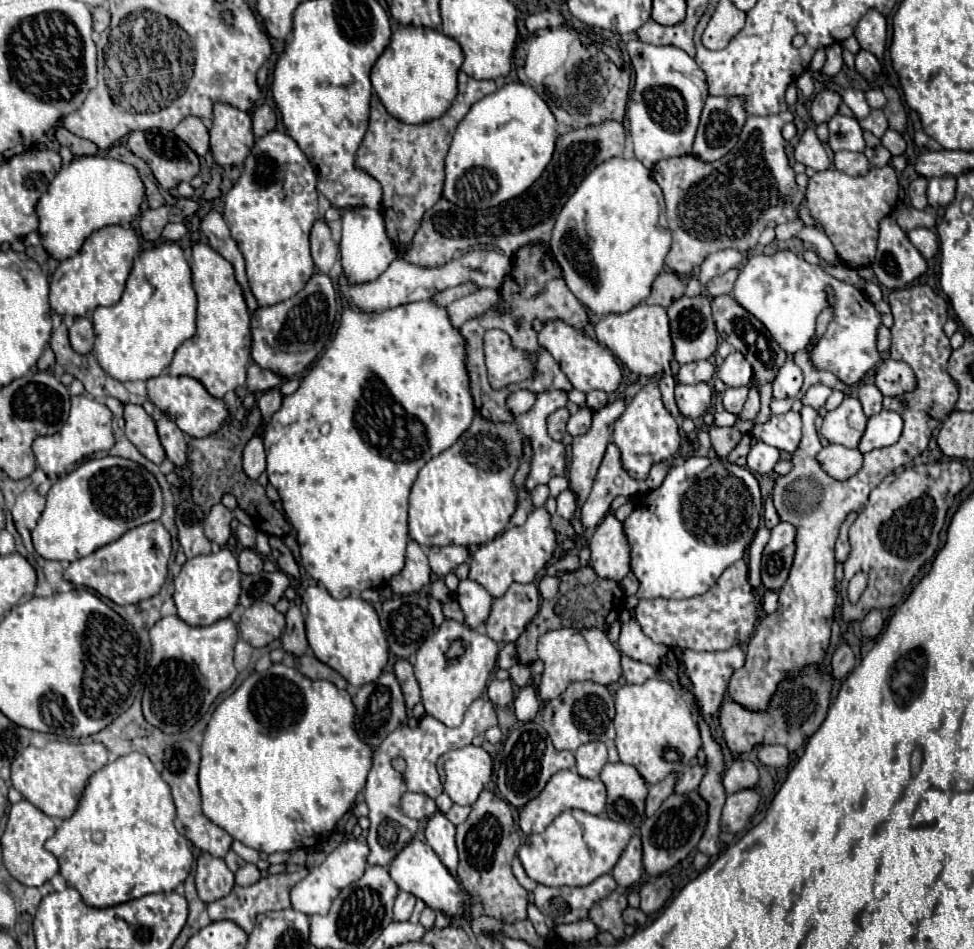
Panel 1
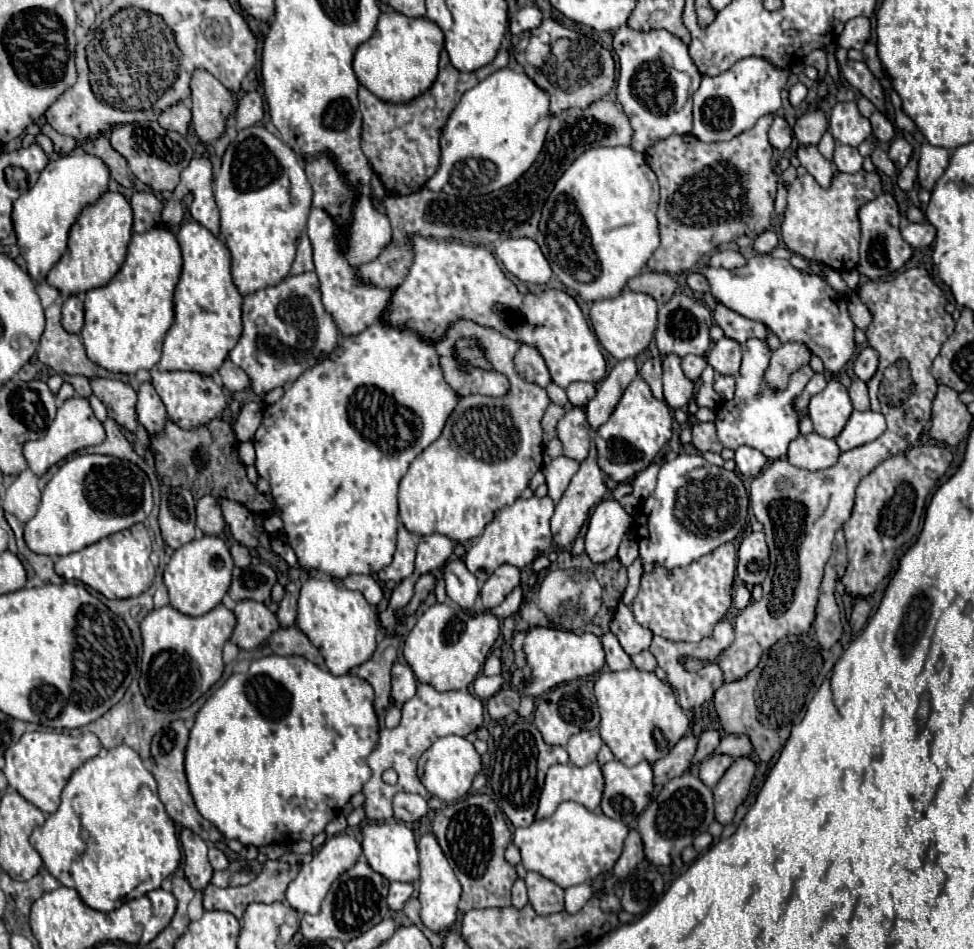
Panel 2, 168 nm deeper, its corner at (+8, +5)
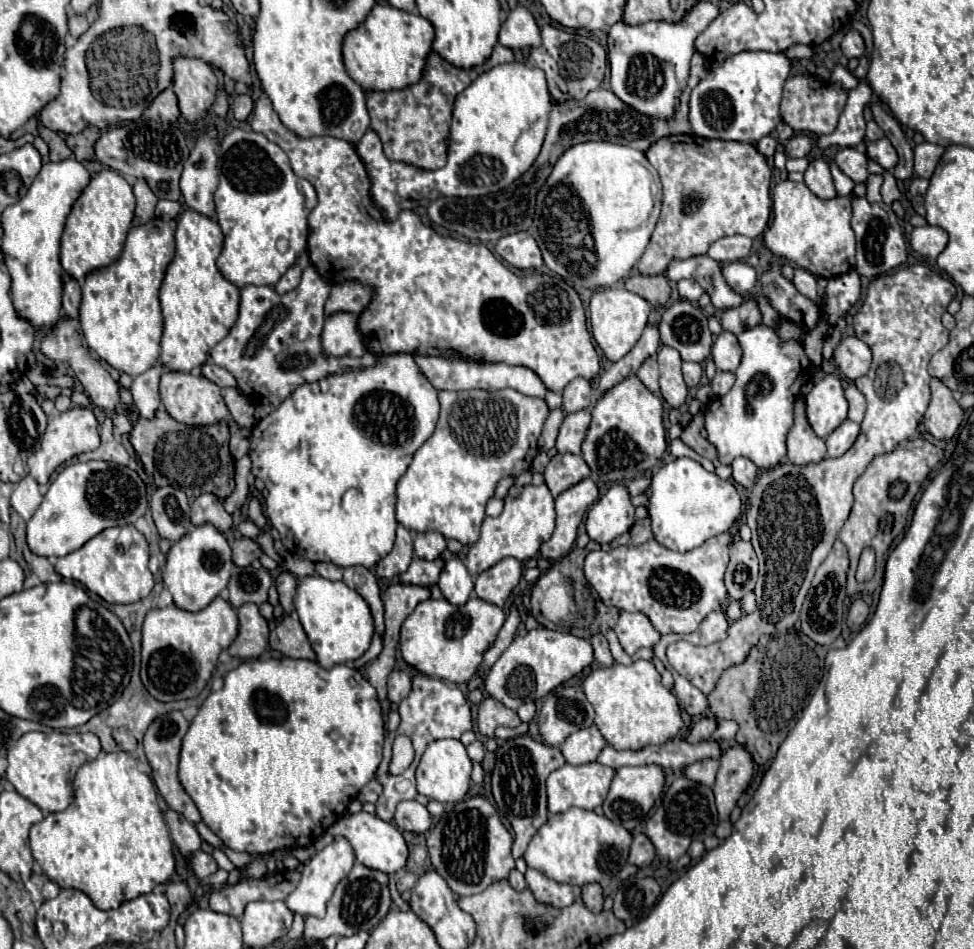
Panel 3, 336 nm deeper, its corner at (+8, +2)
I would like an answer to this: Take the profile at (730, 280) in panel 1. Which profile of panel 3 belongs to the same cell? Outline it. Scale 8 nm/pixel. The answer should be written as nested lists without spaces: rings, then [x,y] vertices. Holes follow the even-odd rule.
[[[683,279],[683,281],[677,283],[677,287],[679,287],[679,295],[683,299],[687,299],[687,301],[697,301],[703,295],[701,285],[697,281],[693,281],[693,279]]]

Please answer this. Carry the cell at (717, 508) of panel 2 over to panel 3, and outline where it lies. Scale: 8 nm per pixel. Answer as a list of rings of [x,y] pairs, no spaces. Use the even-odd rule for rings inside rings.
[[[687,457],[663,465],[653,475],[651,489],[649,517],[653,535],[663,547],[677,553],[687,553],[703,545],[703,541],[727,533],[741,515],[741,497],[737,487]]]

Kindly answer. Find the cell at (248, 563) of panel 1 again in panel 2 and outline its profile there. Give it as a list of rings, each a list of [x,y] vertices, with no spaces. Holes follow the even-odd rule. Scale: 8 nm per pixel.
[[[235,542],[235,544],[231,546],[231,556],[233,556],[235,566],[239,566],[239,568],[243,568],[243,566],[247,566],[247,564],[251,562],[249,550],[247,550],[243,544],[239,544],[239,542]]]

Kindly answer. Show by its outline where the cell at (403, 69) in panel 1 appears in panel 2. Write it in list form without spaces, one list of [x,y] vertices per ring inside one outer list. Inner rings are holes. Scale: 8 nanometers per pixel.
[[[401,12],[381,14],[373,36],[357,46],[353,56],[353,70],[359,84],[367,86],[367,90],[373,94],[379,94],[379,98],[403,102],[403,98],[415,98],[419,90],[427,90],[427,86],[435,82],[441,50],[443,32],[429,18],[409,18]]]

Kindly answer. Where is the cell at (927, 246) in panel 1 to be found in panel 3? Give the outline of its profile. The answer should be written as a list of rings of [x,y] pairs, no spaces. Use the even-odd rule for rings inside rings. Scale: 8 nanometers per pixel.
[[[925,225],[925,227],[915,227],[913,233],[911,233],[911,249],[921,253],[923,257],[929,257],[929,259],[935,259],[947,245],[947,233],[941,229],[941,227],[931,227],[931,225]]]

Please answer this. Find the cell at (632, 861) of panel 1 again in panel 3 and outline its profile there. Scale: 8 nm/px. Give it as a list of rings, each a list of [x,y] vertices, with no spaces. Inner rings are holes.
[[[635,833],[631,843],[631,853],[629,853],[629,863],[635,867],[645,867],[653,859],[655,859],[655,849],[651,841],[643,833]]]

